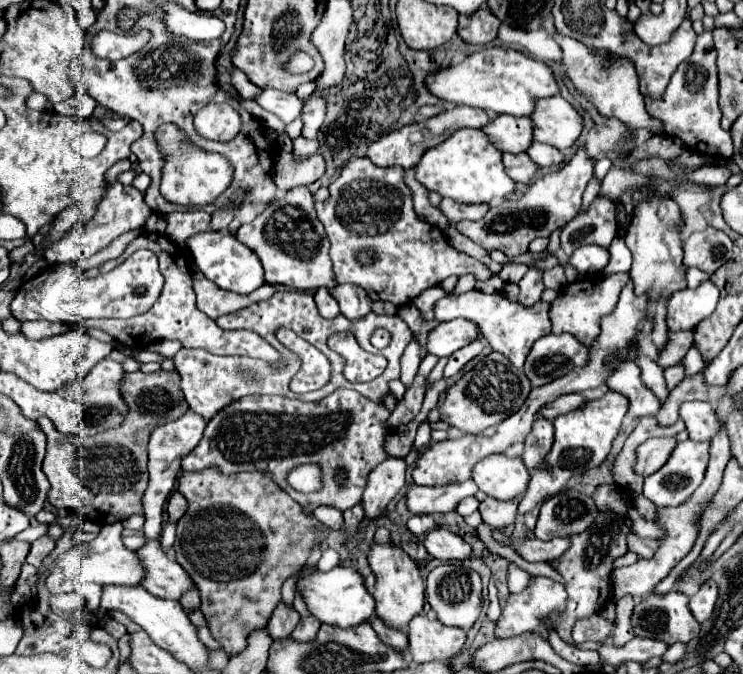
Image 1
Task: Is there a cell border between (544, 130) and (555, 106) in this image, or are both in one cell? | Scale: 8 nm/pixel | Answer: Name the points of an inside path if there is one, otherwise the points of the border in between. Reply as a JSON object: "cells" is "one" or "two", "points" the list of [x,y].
{"cells":"one","points":[[543,118]]}

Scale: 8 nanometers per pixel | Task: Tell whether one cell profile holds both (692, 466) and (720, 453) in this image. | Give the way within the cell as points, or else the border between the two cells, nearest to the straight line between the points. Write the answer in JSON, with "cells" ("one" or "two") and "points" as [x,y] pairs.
{"cells":"two","points":[[656,508],[682,505],[691,497],[695,489],[701,485],[710,459],[710,440]]}

